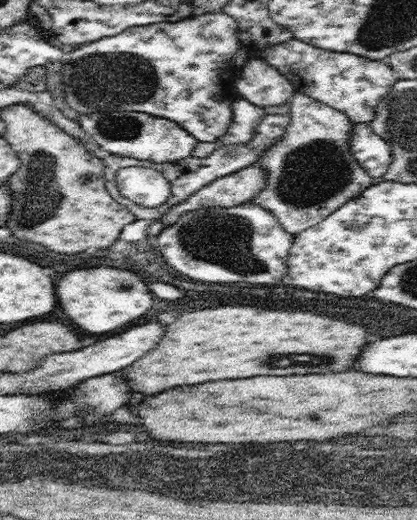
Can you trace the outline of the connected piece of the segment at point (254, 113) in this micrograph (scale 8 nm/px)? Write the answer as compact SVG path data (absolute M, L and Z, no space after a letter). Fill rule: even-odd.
M237 97L233 102L233 121L223 137L218 140L219 145L247 143L253 139L257 125L267 114L261 106Z

